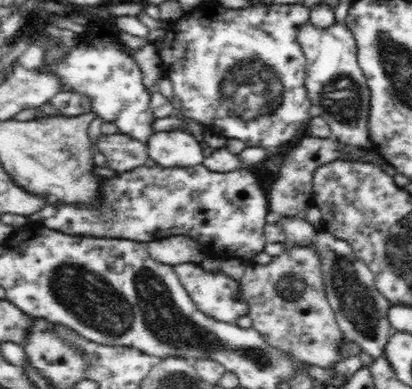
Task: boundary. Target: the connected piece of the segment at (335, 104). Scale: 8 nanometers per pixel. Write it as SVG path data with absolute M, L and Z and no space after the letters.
M336 21L324 29L316 28L308 22L298 32L298 40L307 61L305 88L309 100L312 104L322 106L321 117L327 120L331 134L344 145L370 150L370 92L366 76L358 65L358 47L354 35L346 24L337 24Z

